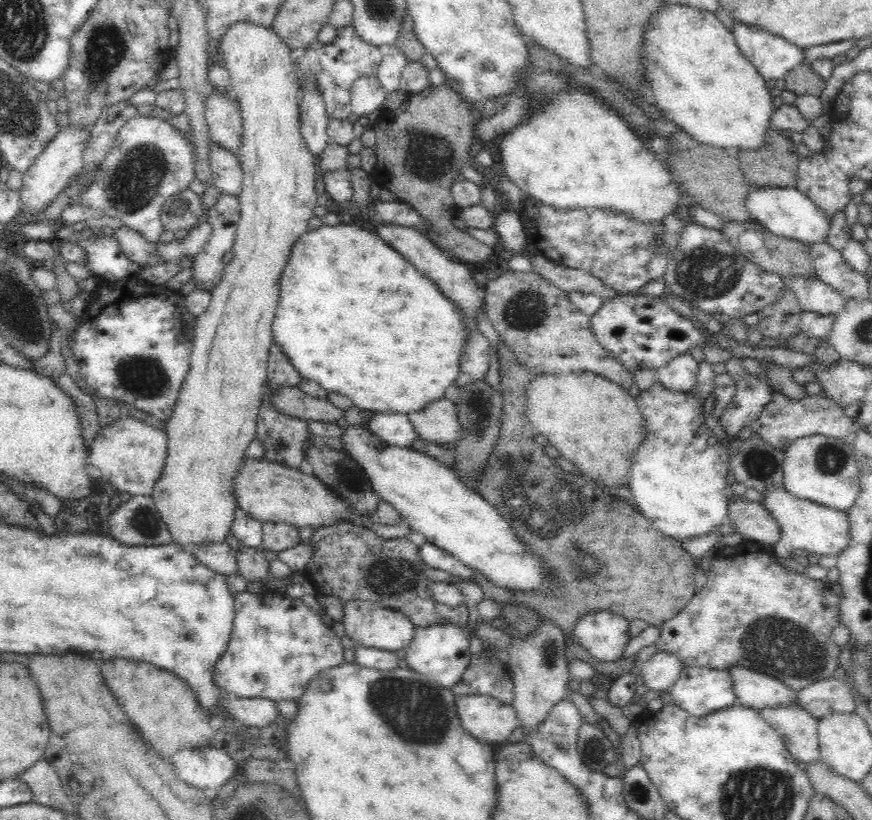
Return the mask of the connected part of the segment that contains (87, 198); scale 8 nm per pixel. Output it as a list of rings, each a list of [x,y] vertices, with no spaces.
[[[143,114],[128,120],[118,131],[112,148],[98,165],[94,180],[80,195],[79,204],[120,218],[148,242],[158,242],[164,230],[159,212],[168,197],[181,193],[195,178],[195,146],[186,133],[168,122]]]

